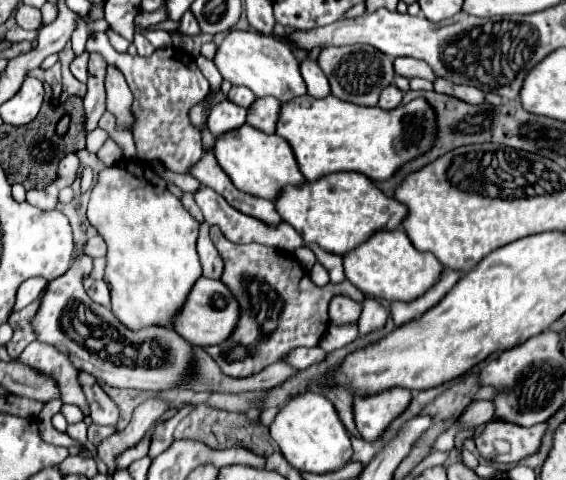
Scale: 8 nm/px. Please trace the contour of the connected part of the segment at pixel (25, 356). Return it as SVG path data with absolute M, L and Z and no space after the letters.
M32 341L16 361L52 377L60 389L60 399L64 403L78 405L88 415L88 403L82 393L82 387L78 385L78 371L64 355L60 355L60 351Z

